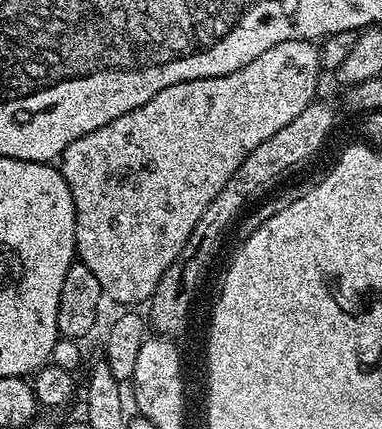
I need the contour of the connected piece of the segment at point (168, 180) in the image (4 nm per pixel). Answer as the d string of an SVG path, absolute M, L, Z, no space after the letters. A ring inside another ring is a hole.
M307 38L286 40L274 48L269 48L267 52L262 52L262 56L258 56L258 60L250 60L250 64L246 64L226 76L199 78L170 84L170 88L162 88L162 92L158 92L156 98L146 100L144 107L134 108L134 112L126 112L126 116L118 116L118 120L110 120L110 124L102 124L102 128L94 128L94 132L86 132L82 136L78 136L78 140L74 140L74 144L70 144L64 149L64 153L58 159L58 169L70 188L70 196L74 196L76 252L79 261L83 262L86 268L90 268L90 272L94 272L105 299L113 298L114 301L121 302L124 305L121 307L124 308L131 307L128 306L131 302L144 304L151 299L154 288L158 288L158 280L162 276L162 272L166 272L166 268L170 268L170 264L174 264L174 256L178 256L178 252L182 252L182 248L186 248L186 240L190 240L190 232L194 232L194 224L198 224L198 220L202 220L202 212L206 212L210 200L214 200L214 196L218 196L218 192L222 192L226 180L230 180L230 176L234 176L234 172L240 167L242 160L246 160L246 156L250 156L250 152L254 148L258 148L258 144L262 144L262 140L270 140L270 136L274 136L274 132L278 132L278 128L286 128L286 124L290 124L290 120L294 120L294 116L298 116L298 112L302 112L302 108L306 108L314 101L317 97L316 85L320 82L320 74L322 75L322 67L319 45ZM144 113L149 114L148 122L143 118Z

